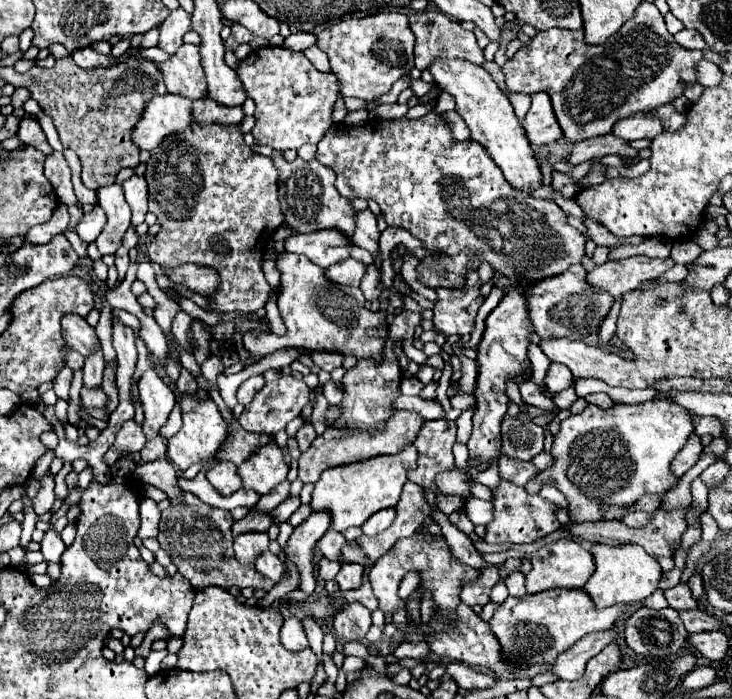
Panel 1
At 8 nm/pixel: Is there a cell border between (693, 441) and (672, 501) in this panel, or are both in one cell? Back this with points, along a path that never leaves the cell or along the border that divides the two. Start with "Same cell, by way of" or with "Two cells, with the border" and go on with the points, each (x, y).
Two cells, with the border (681, 478), (692, 467), (695, 466), (696, 462), (700, 460), (701, 455), (703, 453)

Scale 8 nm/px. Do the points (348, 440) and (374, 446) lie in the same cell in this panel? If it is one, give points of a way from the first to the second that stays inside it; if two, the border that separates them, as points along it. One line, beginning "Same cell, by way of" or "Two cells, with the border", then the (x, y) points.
Same cell, by way of (362, 443)

